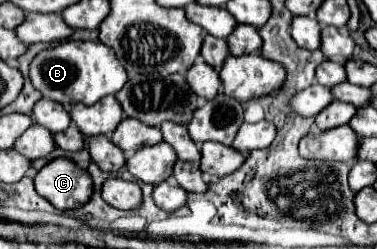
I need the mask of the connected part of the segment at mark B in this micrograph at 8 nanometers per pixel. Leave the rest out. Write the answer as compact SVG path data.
M65 40L53 48L41 50L29 64L31 84L53 102L61 102L65 108L77 102L87 106L95 104L107 94L115 94L127 82L127 72L115 58L113 48L101 42L83 42L83 40Z

